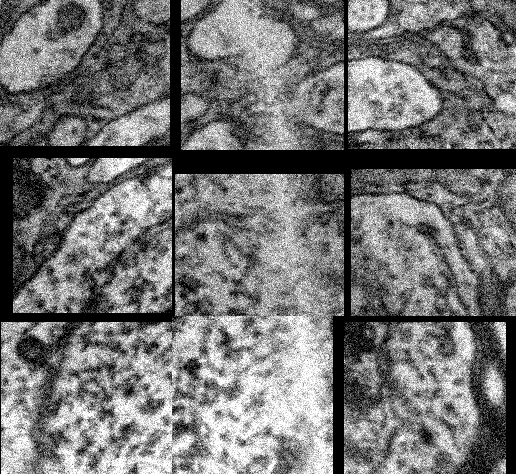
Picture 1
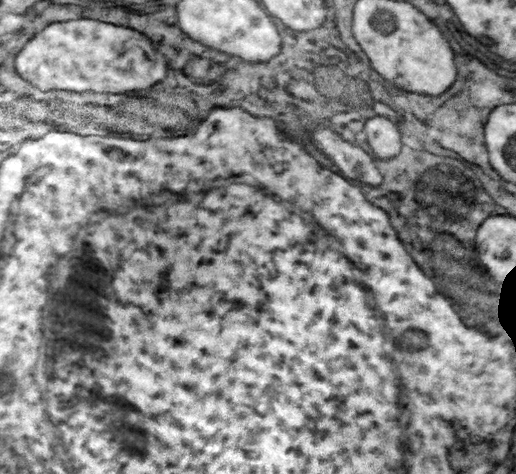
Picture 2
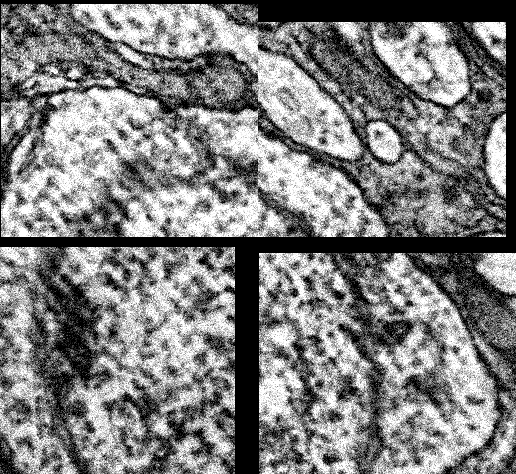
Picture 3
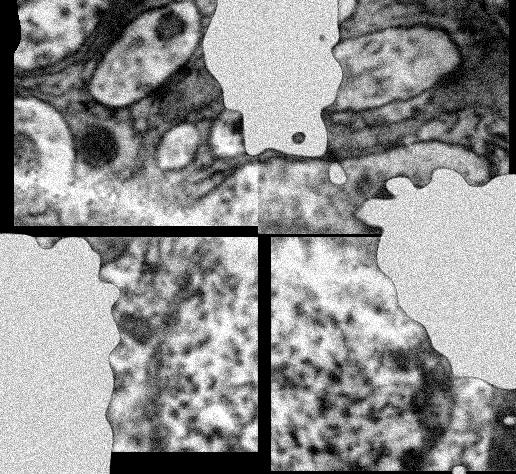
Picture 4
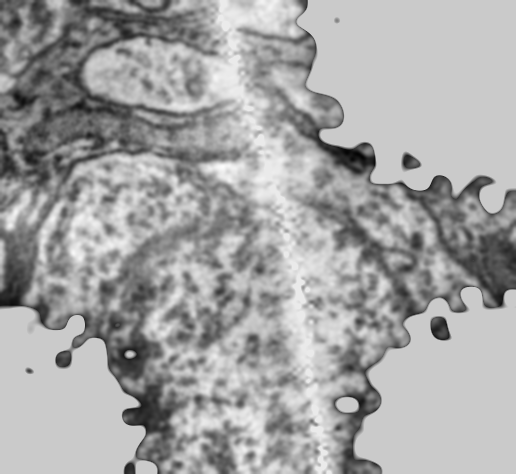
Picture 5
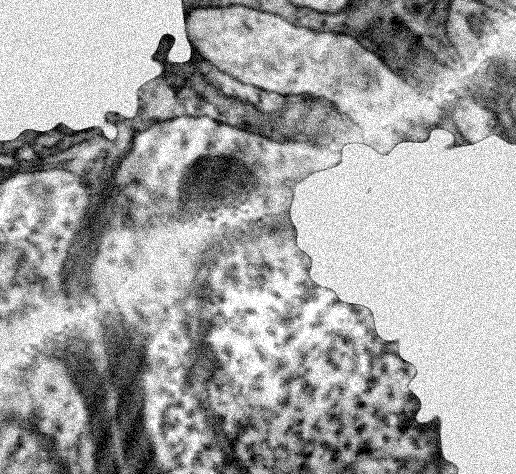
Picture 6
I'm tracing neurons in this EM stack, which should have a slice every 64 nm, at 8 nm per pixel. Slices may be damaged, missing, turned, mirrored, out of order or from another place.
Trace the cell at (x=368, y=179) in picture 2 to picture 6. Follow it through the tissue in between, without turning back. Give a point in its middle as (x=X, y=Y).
(x=260, y=48)

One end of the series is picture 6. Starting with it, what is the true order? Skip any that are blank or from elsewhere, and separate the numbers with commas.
6, 4, 3, 5, 1, 2

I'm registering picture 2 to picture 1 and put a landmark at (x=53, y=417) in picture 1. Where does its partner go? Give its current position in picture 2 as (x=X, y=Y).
(x=383, y=406)

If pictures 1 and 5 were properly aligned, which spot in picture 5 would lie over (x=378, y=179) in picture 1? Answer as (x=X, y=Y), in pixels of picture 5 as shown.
(x=131, y=138)

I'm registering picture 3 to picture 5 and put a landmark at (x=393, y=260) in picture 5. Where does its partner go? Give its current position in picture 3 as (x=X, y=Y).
(x=357, y=257)

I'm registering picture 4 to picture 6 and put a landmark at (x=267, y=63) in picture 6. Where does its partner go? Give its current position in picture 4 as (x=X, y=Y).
(x=358, y=86)

